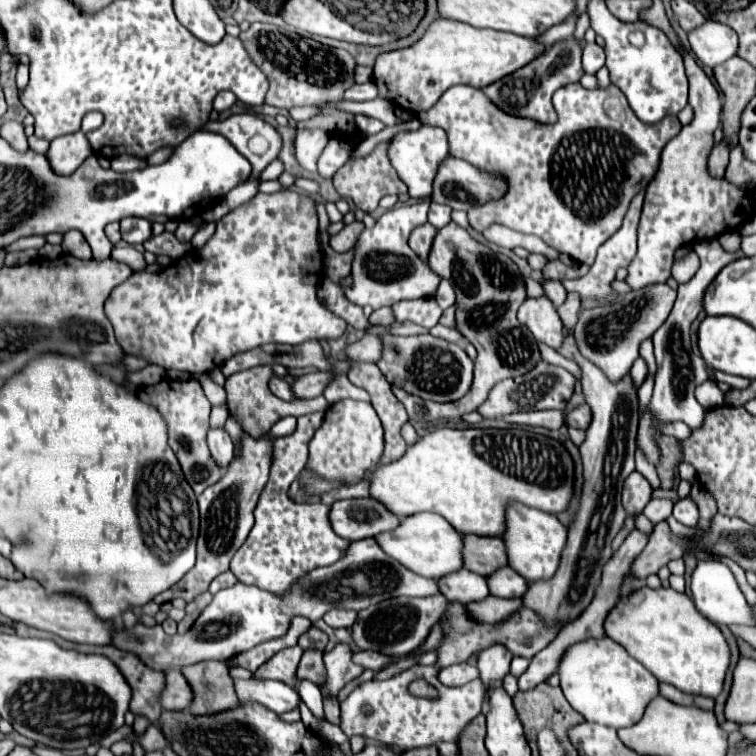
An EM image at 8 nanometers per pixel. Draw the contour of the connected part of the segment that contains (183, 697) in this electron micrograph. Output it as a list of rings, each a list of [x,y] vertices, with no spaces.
[[[167,670],[165,678],[167,686],[161,694],[161,706],[165,710],[187,710],[193,700],[193,690],[185,682],[185,676],[179,670]]]

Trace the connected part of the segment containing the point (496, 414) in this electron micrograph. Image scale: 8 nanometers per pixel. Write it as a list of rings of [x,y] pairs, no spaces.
[[[541,360],[529,374],[525,374],[521,378],[501,380],[489,392],[489,398],[481,404],[481,408],[477,412],[481,412],[481,416],[485,416],[485,418],[501,418],[505,414],[519,412],[519,410],[549,410],[549,408],[565,410],[565,406],[573,394],[573,388],[575,388],[573,374],[569,374],[565,368],[551,366]]]

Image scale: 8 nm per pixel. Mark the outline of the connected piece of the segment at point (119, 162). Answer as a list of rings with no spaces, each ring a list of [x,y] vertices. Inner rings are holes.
[[[123,154],[123,156],[111,158],[111,168],[113,168],[115,172],[131,172],[131,170],[141,170],[141,168],[145,168],[145,166],[147,166],[147,162],[141,160],[141,158],[137,158],[137,156],[127,156],[127,154]]]

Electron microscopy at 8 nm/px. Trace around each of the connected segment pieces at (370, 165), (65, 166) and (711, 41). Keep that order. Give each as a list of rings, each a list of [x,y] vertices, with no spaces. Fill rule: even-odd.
[[[389,140],[379,142],[373,148],[373,152],[365,158],[347,160],[347,164],[343,164],[343,168],[339,168],[339,172],[333,176],[333,184],[335,184],[335,190],[339,192],[339,196],[353,200],[355,206],[361,208],[363,212],[373,212],[385,194],[407,192],[407,186],[403,184],[403,180],[397,176],[397,172],[393,170],[393,166],[389,162],[387,150],[389,150]]]
[[[85,134],[59,136],[51,142],[47,150],[51,168],[57,174],[73,174],[91,154],[93,154],[93,148],[89,146],[89,140]]]
[[[707,20],[697,30],[689,32],[689,44],[695,56],[709,68],[727,62],[737,54],[739,38],[733,28]]]

